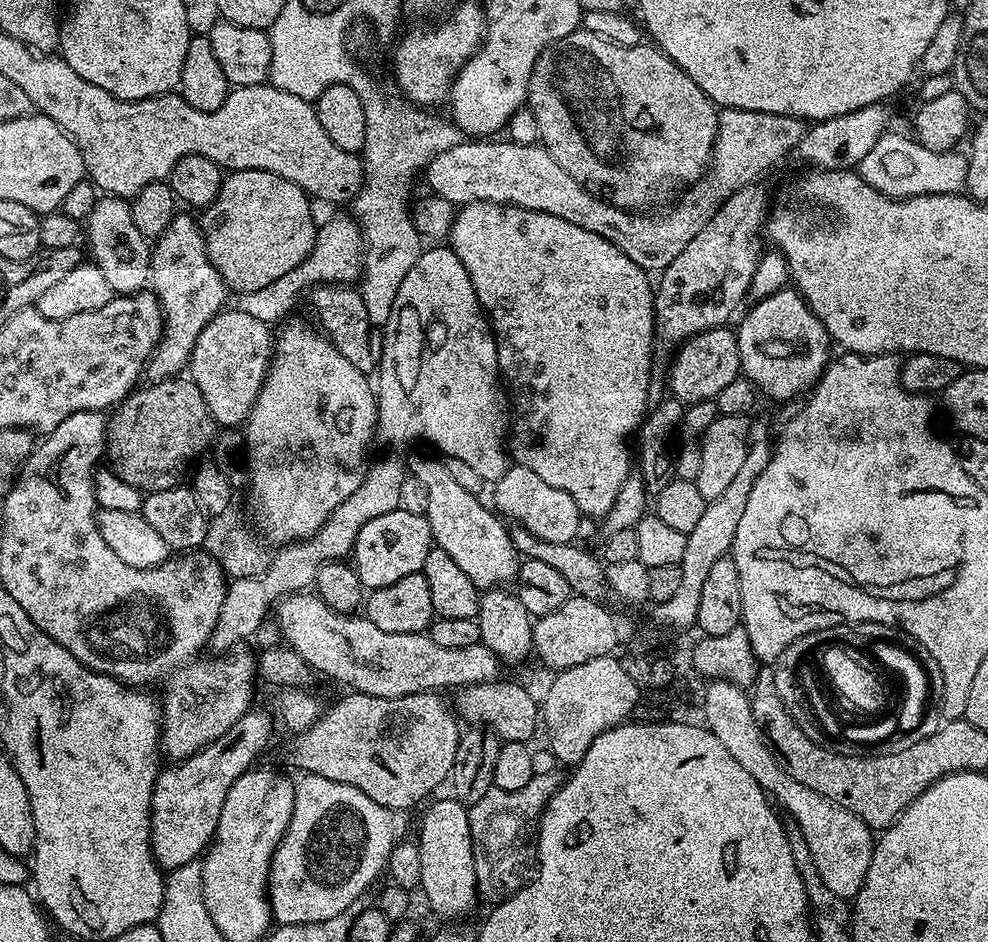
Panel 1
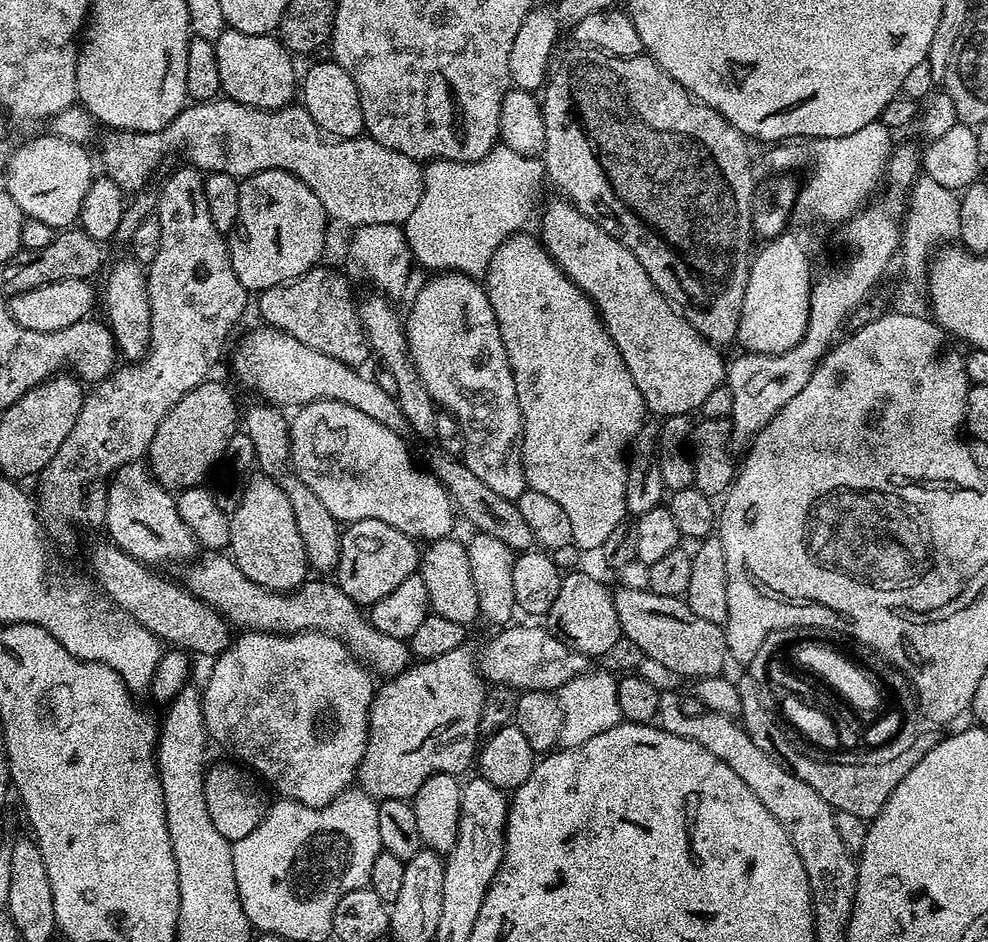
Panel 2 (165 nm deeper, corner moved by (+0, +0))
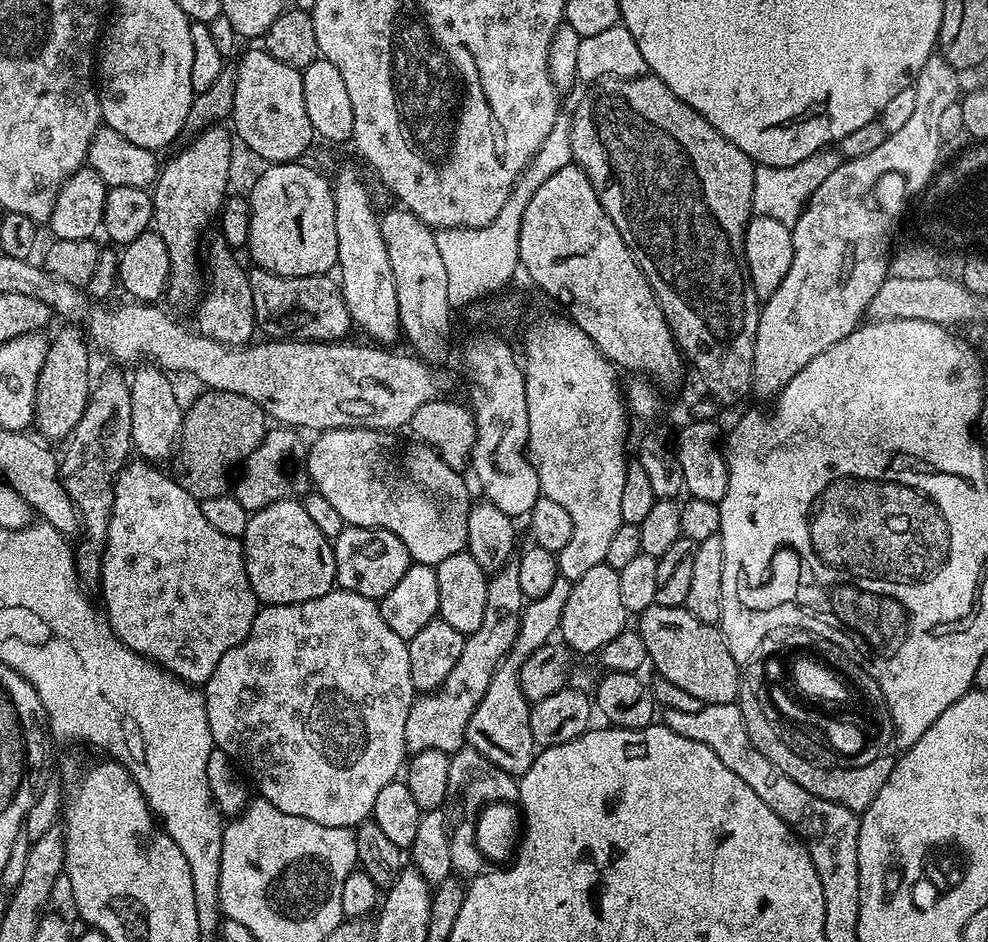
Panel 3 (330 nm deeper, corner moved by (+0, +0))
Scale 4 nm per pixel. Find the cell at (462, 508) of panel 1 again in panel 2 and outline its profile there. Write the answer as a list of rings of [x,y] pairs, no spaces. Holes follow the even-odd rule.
[[[372,294],[369,300],[361,299],[358,307],[360,309],[360,321],[362,326],[368,331],[368,347],[374,353],[379,363],[394,374],[398,384],[396,401],[398,406],[402,406],[402,414],[406,414],[406,422],[410,422],[413,433],[418,437],[435,437],[436,434],[436,414],[438,405],[432,399],[418,370],[414,366],[412,356],[408,353],[408,334],[404,330],[404,320],[392,309],[393,301],[380,294]]]

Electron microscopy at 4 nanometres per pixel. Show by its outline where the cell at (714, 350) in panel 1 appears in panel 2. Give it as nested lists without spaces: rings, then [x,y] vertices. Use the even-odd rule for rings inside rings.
[[[559,199],[545,206],[538,239],[551,254],[552,261],[592,299],[604,319],[604,329],[610,334],[626,370],[630,370],[630,378],[634,378],[634,386],[638,386],[638,394],[642,394],[645,409],[649,413],[657,412],[660,418],[686,416],[700,410],[714,389],[725,383],[726,360],[720,357],[721,349],[686,322],[684,315],[650,282],[650,274],[646,274],[642,262],[634,258],[626,245],[618,242],[593,217],[577,210],[575,204]]]

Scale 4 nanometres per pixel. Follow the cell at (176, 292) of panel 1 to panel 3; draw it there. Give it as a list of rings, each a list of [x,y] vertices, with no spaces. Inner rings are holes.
[[[213,126],[211,128],[205,128],[203,132],[195,133],[191,137],[192,140],[188,145],[185,146],[184,149],[181,150],[180,153],[177,154],[176,157],[173,158],[169,164],[165,163],[163,167],[160,169],[159,176],[156,177],[156,182],[154,187],[151,189],[152,194],[152,223],[154,225],[154,231],[159,234],[162,238],[162,242],[166,242],[166,250],[170,250],[170,262],[172,263],[172,274],[168,278],[168,288],[170,292],[173,292],[176,296],[192,296],[195,297],[197,295],[196,287],[201,287],[202,284],[202,264],[196,261],[196,251],[200,248],[200,232],[204,232],[208,228],[208,223],[215,221],[217,217],[219,217],[220,210],[224,206],[224,201],[226,197],[229,195],[230,189],[228,189],[228,179],[232,176],[232,140],[234,144],[234,136],[231,131],[227,127],[224,126]]]

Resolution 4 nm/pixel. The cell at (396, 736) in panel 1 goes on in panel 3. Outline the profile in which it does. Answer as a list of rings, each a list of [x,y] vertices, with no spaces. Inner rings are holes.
[[[509,562],[502,566],[502,570],[491,573],[486,590],[486,618],[482,618],[482,626],[478,626],[476,632],[467,633],[462,646],[462,658],[458,658],[450,678],[446,678],[444,685],[435,692],[420,694],[413,699],[410,714],[406,718],[406,749],[409,753],[442,750],[451,754],[465,747],[470,714],[478,710],[478,702],[482,702],[496,667],[507,658],[518,639],[520,619],[526,603],[518,579],[518,568],[516,562]]]

